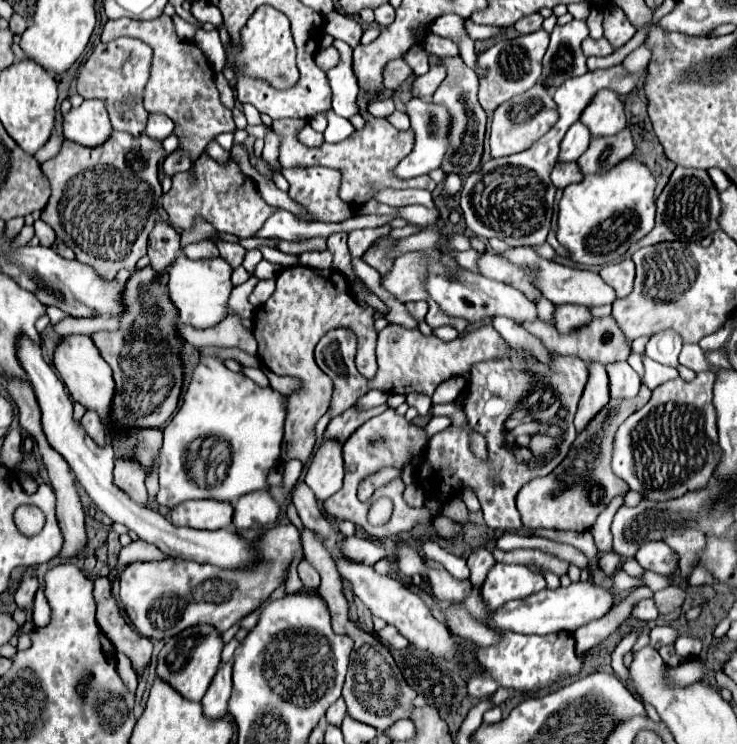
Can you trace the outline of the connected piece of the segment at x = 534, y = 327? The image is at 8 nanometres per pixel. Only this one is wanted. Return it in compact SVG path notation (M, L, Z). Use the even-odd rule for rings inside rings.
M602 317L602 319L592 319L592 323L588 323L586 327L574 331L574 333L568 333L568 335L560 335L556 331L554 325L548 325L540 319L532 321L532 325L524 325L526 331L530 331L532 335L540 337L542 343L550 349L554 349L556 353L560 355L574 355L574 357L580 357L582 361L586 363L602 363L602 365L608 365L608 363L616 363L616 361L626 361L630 357L630 341L624 337L622 329L618 327L618 323L614 321L614 317Z

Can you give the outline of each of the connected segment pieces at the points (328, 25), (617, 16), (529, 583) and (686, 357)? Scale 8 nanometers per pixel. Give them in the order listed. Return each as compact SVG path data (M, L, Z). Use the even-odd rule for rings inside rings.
M336 11L324 17L324 31L330 33L334 39L346 41L350 47L356 47L362 37L362 27L358 25L358 21L354 21L352 17L340 15Z
M610 5L604 11L604 37L614 45L614 49L630 41L634 33L636 29L630 25L626 13L618 5Z
M496 563L480 587L488 617L512 599L526 599L536 591L542 591L546 581L542 575L532 573L524 565Z
M684 345L682 353L680 353L680 365L692 369L692 371L708 371L710 363L706 361L706 353L704 349L700 349L700 345Z

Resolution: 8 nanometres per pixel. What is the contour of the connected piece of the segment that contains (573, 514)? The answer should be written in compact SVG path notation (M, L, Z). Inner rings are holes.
M642 385L640 393L632 401L612 401L592 419L592 425L584 433L578 433L568 457L548 475L532 479L516 497L516 505L524 527L528 529L558 529L558 531L586 531L594 525L596 517L606 509L612 497L626 493L628 485L612 473L612 441L620 423L634 411L644 407L650 399L650 389Z

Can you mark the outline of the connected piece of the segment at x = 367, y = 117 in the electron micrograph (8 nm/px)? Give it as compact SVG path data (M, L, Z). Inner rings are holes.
M366 109L358 111L366 125L360 131L354 131L348 139L340 143L324 143L322 147L304 147L296 139L296 131L282 133L282 143L284 151L294 151L294 155L310 155L310 159L316 159L318 165L326 165L332 169L338 169L342 173L342 185L340 185L340 199L348 203L350 207L358 209L364 205L364 197L376 195L380 189L406 189L406 187L420 187L420 189L430 189L434 191L436 183L428 175L412 177L412 179L396 179L394 167L412 151L414 145L414 133L412 131L396 131L386 119L376 119L372 117ZM298 151L298 153L296 153Z

